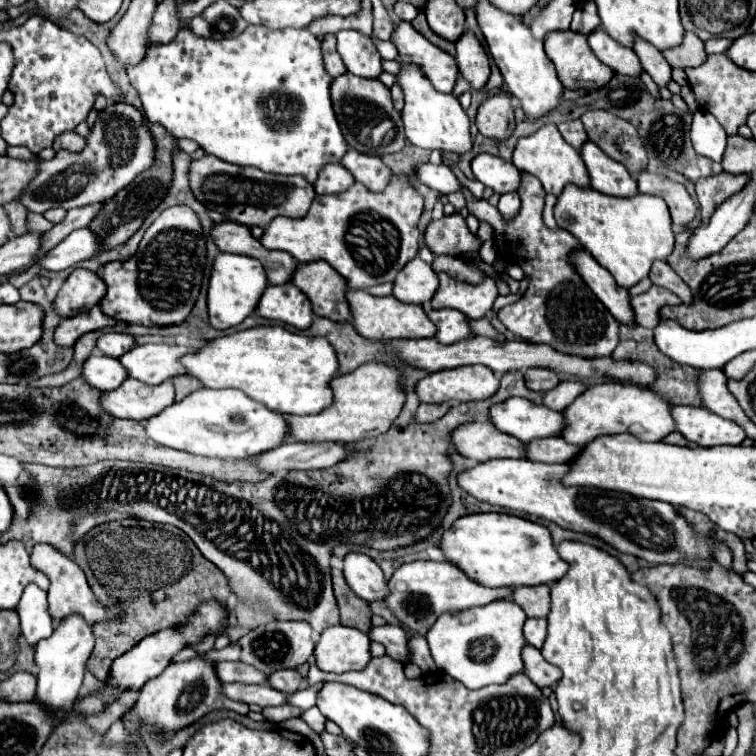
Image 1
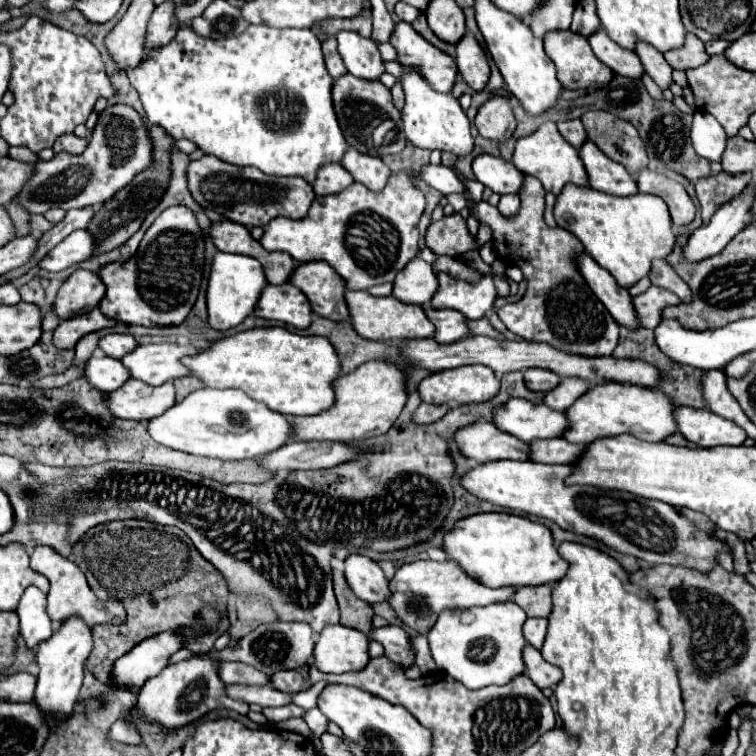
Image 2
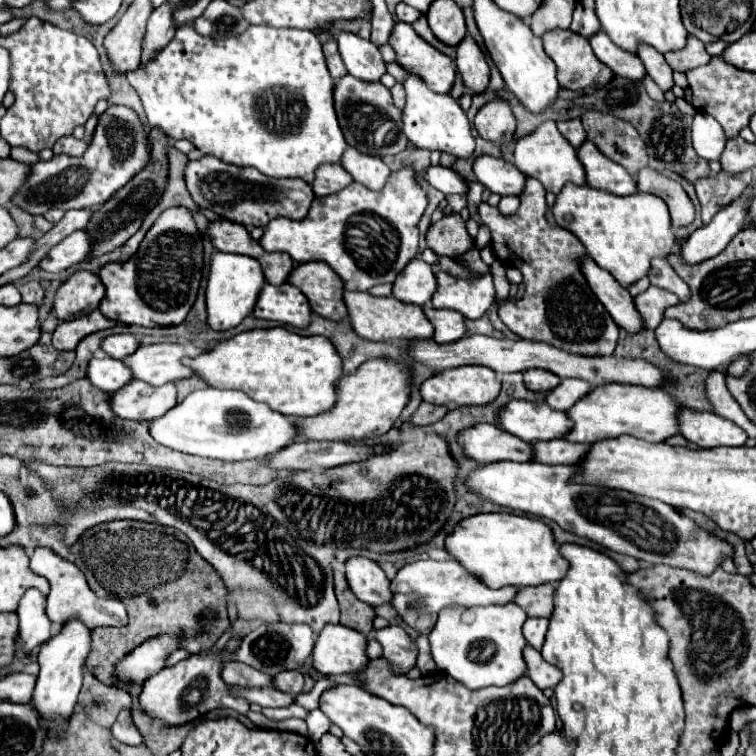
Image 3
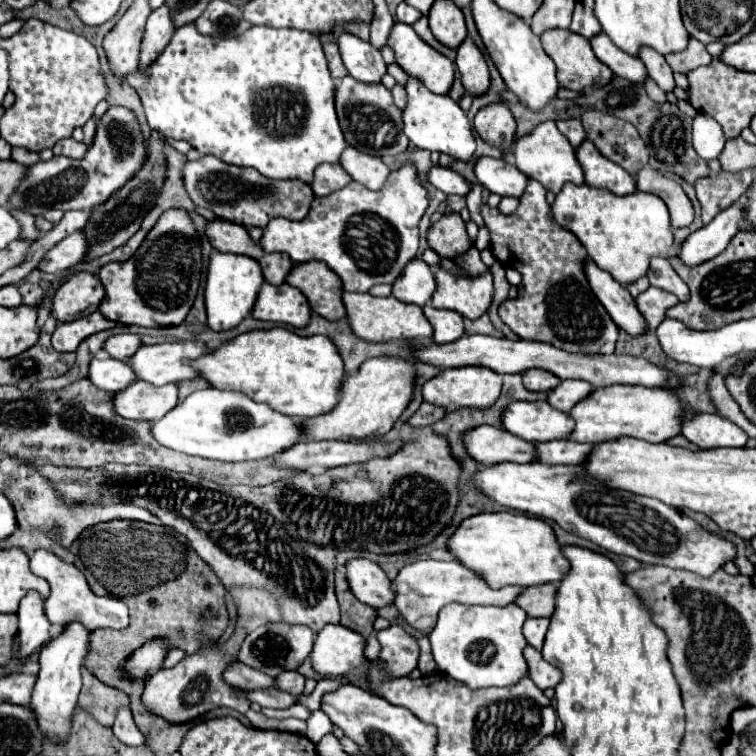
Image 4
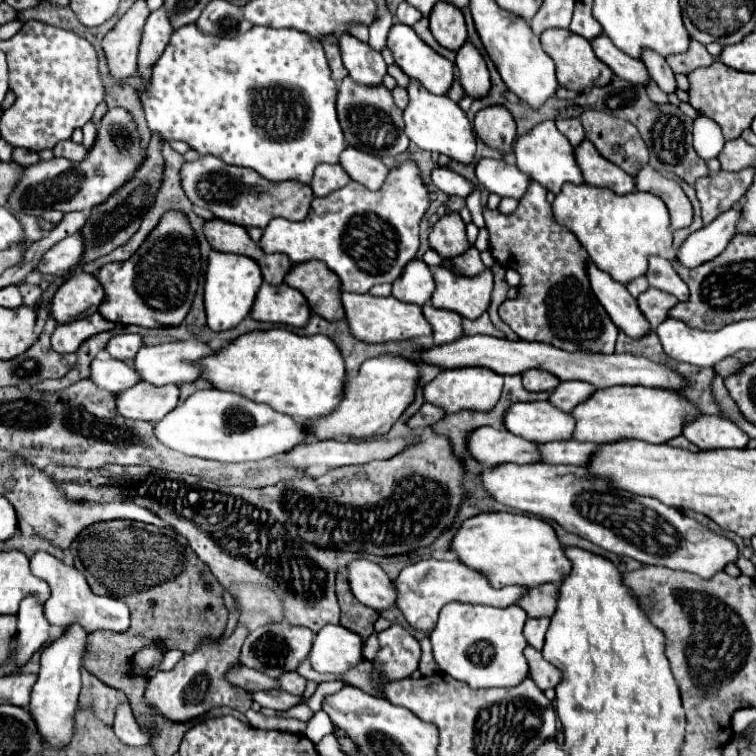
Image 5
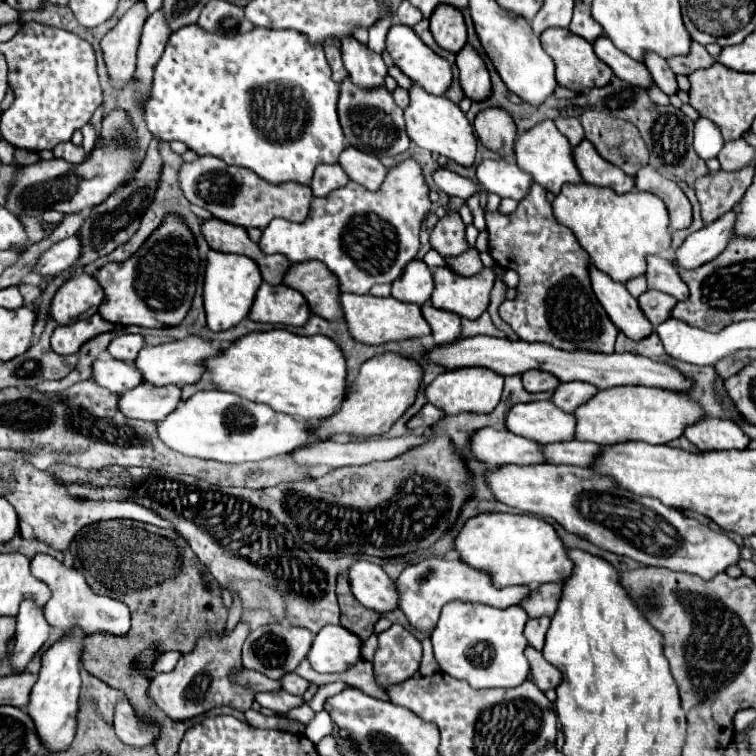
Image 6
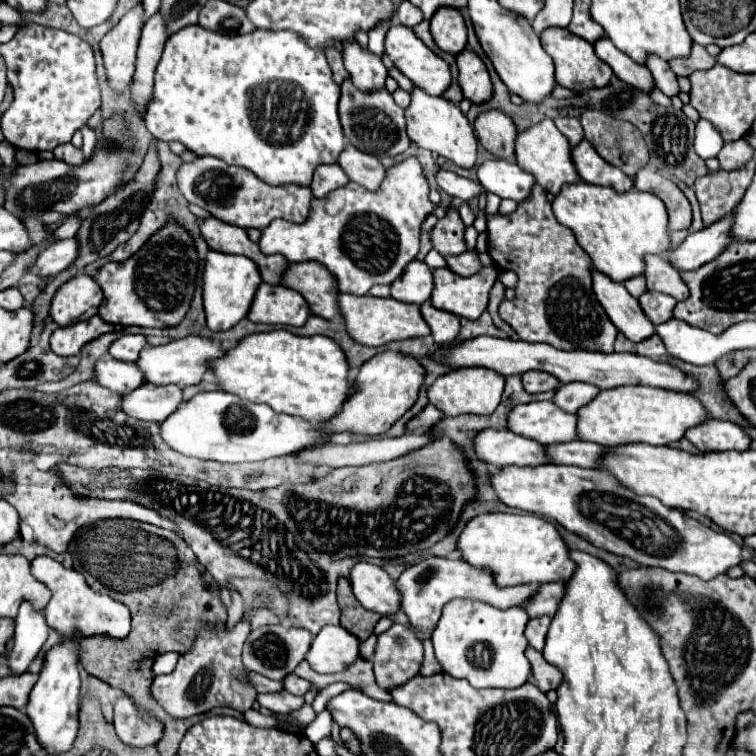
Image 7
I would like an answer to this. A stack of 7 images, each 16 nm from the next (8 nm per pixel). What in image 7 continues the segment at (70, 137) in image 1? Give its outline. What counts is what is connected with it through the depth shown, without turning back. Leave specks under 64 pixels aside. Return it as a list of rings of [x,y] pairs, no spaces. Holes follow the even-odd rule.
[[[60,144],[54,150],[54,156],[56,156],[56,160],[64,160],[70,166],[80,166],[84,162],[82,150],[76,150],[72,144]]]

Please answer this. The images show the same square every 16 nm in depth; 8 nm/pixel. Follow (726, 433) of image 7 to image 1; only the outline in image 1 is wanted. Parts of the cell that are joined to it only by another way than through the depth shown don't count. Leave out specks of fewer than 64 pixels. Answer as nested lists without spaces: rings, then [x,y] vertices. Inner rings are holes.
[[[674,406],[672,416],[676,420],[676,428],[682,436],[690,442],[712,448],[720,444],[740,446],[746,438],[746,432],[722,416],[708,412],[706,408],[692,408],[692,406]]]

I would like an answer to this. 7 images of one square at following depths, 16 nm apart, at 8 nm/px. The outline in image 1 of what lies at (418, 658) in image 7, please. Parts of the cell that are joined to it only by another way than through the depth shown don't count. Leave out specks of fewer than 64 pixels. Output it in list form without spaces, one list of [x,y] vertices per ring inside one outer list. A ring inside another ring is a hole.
[[[386,624],[380,628],[370,630],[370,638],[386,646],[386,656],[392,660],[400,660],[402,666],[408,666],[410,660],[410,648],[408,648],[408,638],[402,626],[396,624]]]

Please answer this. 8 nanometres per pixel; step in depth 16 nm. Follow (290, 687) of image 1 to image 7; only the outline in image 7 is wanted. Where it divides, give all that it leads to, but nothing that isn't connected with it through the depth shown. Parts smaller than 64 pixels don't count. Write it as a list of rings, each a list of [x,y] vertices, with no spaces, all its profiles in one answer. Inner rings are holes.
[[[290,674],[290,676],[284,678],[284,688],[286,688],[290,694],[304,696],[308,690],[312,690],[312,682],[302,680],[302,678],[298,678],[296,674]]]

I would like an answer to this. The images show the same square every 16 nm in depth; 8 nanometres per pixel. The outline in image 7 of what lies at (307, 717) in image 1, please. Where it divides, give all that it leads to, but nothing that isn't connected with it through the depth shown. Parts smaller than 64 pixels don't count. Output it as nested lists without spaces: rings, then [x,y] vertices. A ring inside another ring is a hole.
[[[324,710],[322,714],[316,716],[316,720],[314,720],[312,724],[306,726],[304,736],[306,736],[312,744],[316,744],[318,740],[322,740],[324,736],[330,734],[330,728],[332,728],[332,714],[328,710]]]

